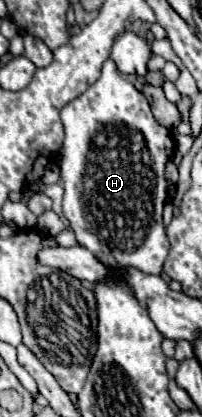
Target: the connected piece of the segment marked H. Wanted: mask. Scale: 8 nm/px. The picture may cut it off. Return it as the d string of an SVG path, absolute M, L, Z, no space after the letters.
M111 58L103 64L99 80L61 110L61 120L65 128L61 162L61 180L65 190L63 214L71 222L79 244L97 254L97 258L111 268L133 266L141 272L161 272L169 252L169 240L161 214L167 198L163 170L175 150L171 132L157 124L145 96L133 88L127 76L119 74Z

